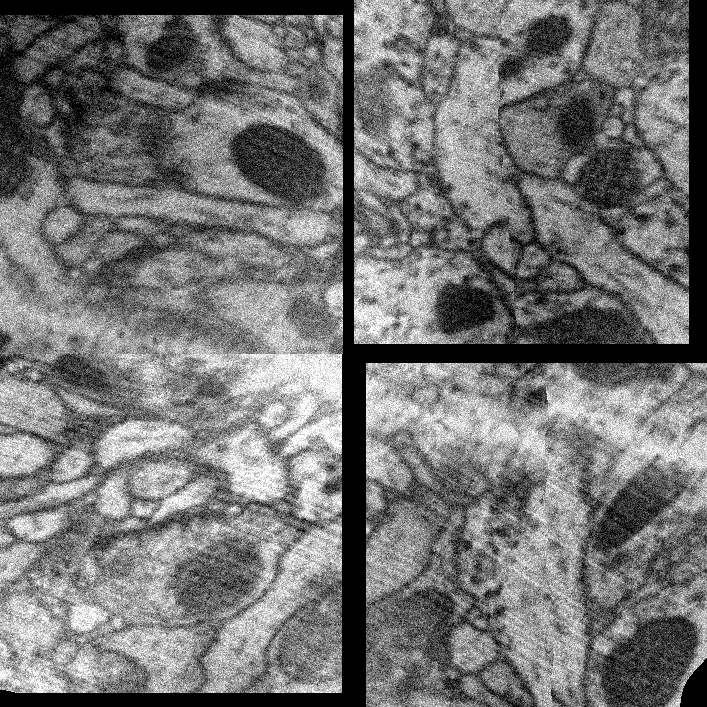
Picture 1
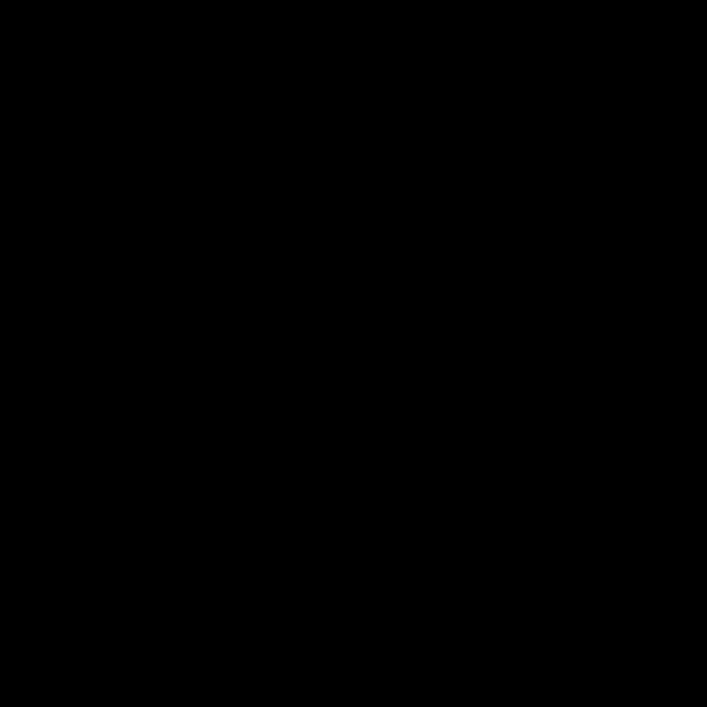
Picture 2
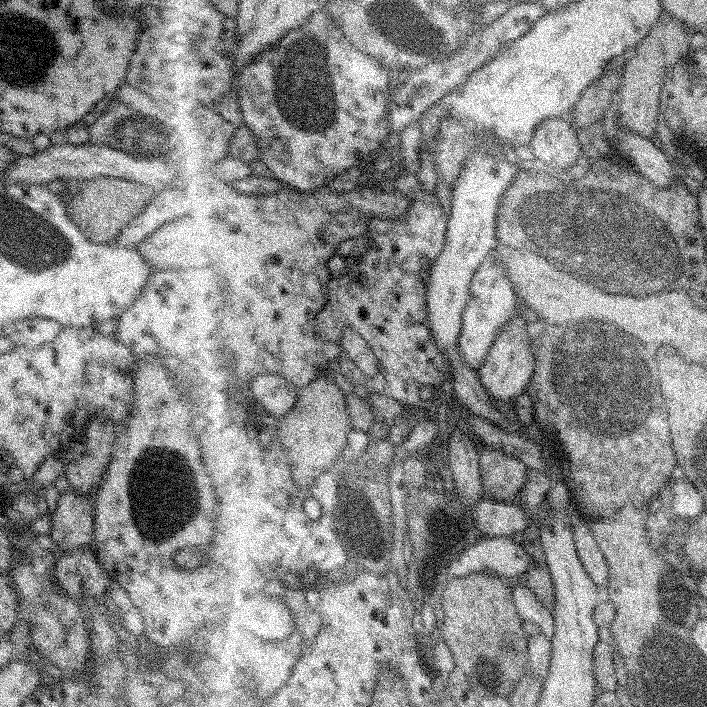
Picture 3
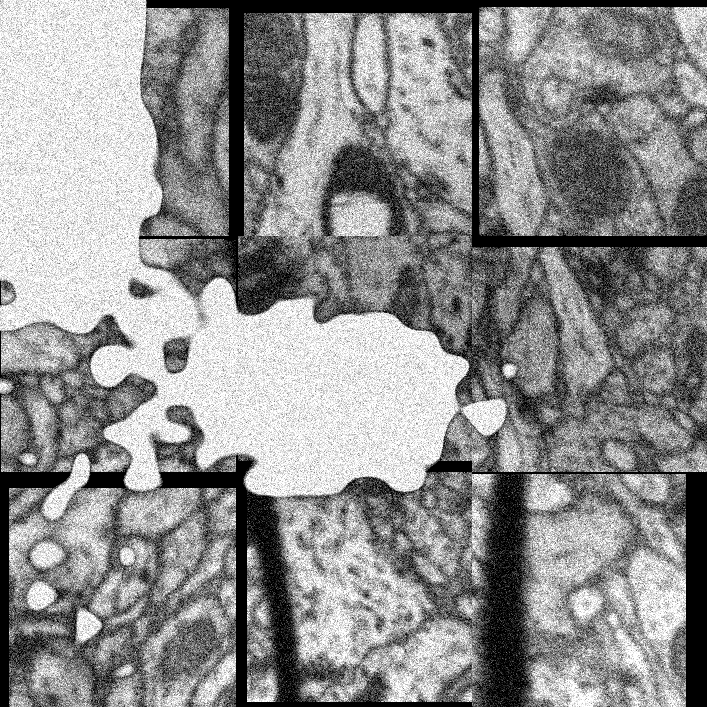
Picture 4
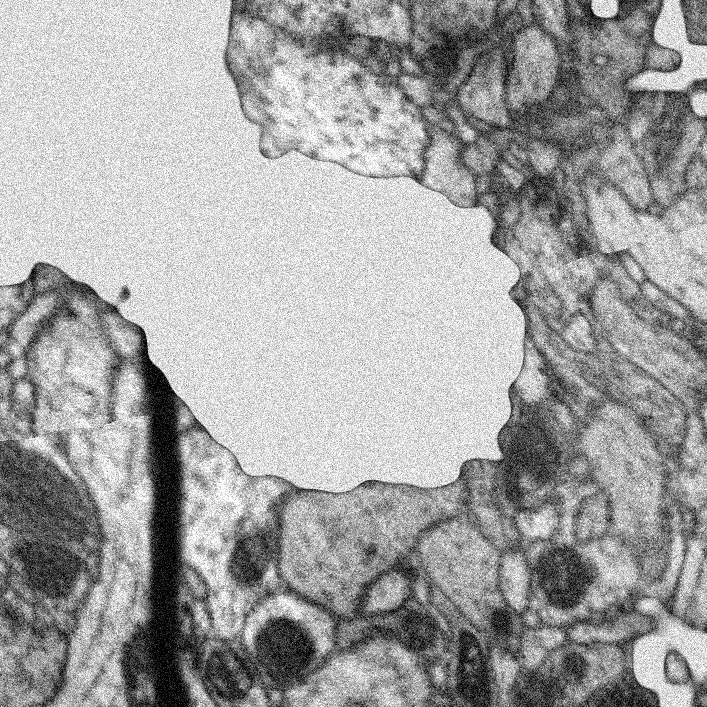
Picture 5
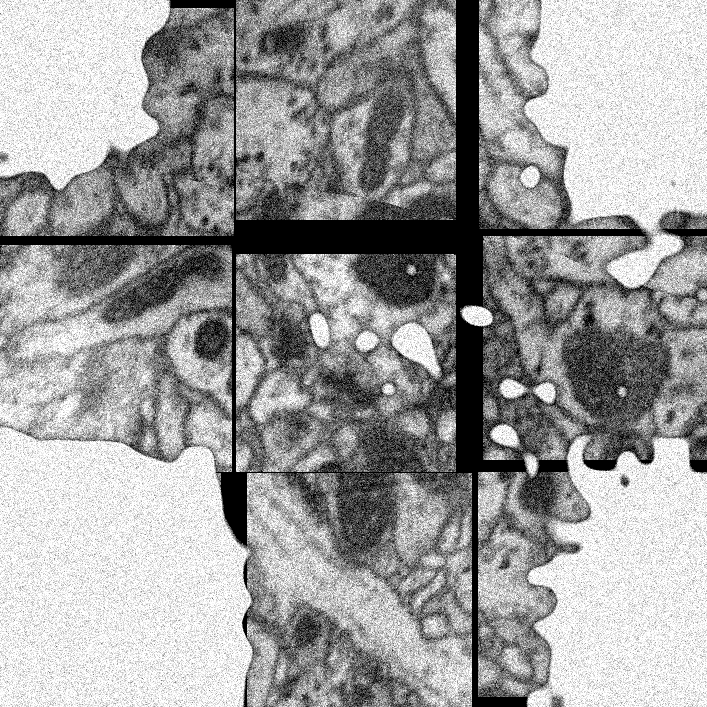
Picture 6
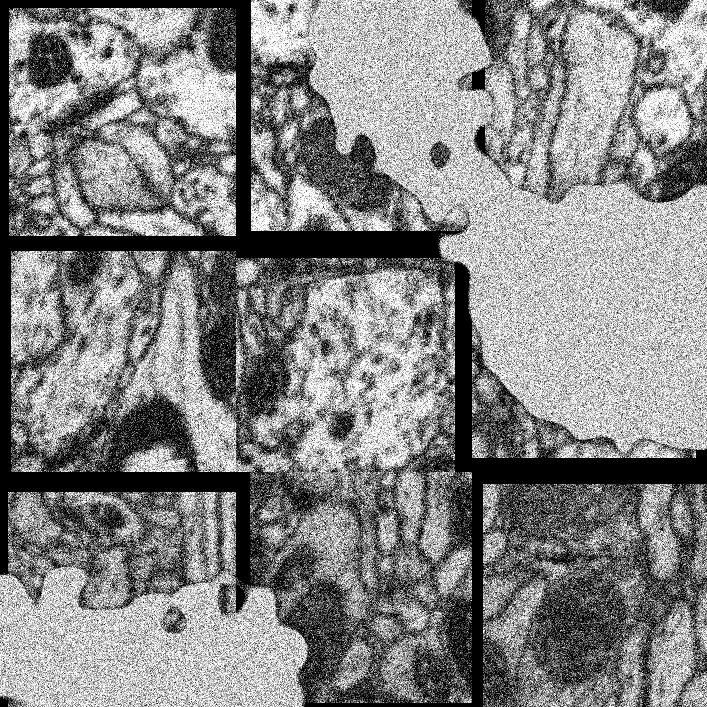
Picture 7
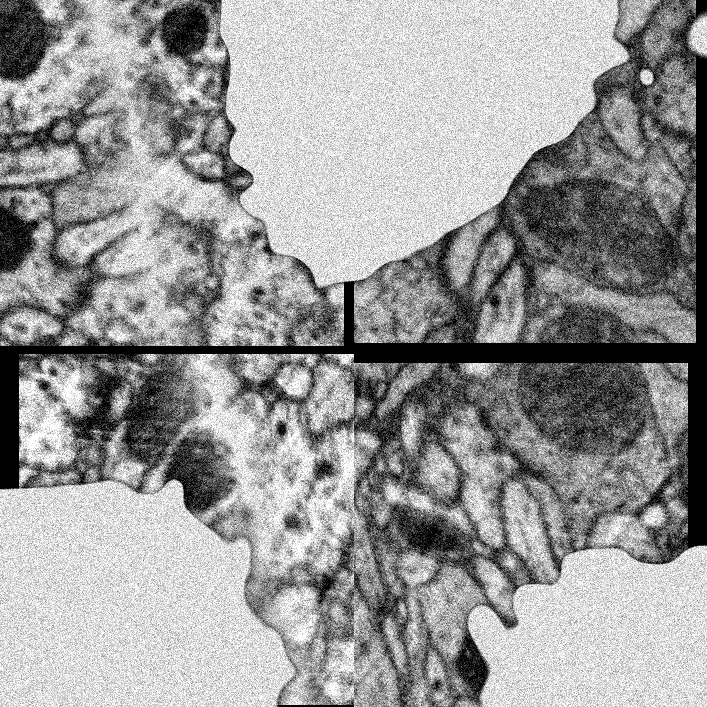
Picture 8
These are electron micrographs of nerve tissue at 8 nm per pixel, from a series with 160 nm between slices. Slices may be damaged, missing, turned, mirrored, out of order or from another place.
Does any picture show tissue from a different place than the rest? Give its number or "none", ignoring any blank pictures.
none

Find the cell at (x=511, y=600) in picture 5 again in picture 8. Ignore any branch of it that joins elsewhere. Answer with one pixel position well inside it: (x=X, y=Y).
(x=462, y=434)

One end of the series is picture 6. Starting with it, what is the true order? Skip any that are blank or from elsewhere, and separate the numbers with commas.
6, 1, 3, 8, 7, 4, 5

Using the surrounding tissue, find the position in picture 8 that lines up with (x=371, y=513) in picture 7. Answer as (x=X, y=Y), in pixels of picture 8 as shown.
(x=566, y=512)

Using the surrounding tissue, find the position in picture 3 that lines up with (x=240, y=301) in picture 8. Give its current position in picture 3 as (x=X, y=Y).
(x=262, y=311)

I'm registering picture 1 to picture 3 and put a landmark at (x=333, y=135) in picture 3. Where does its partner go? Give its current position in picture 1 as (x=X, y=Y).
(x=573, y=374)

